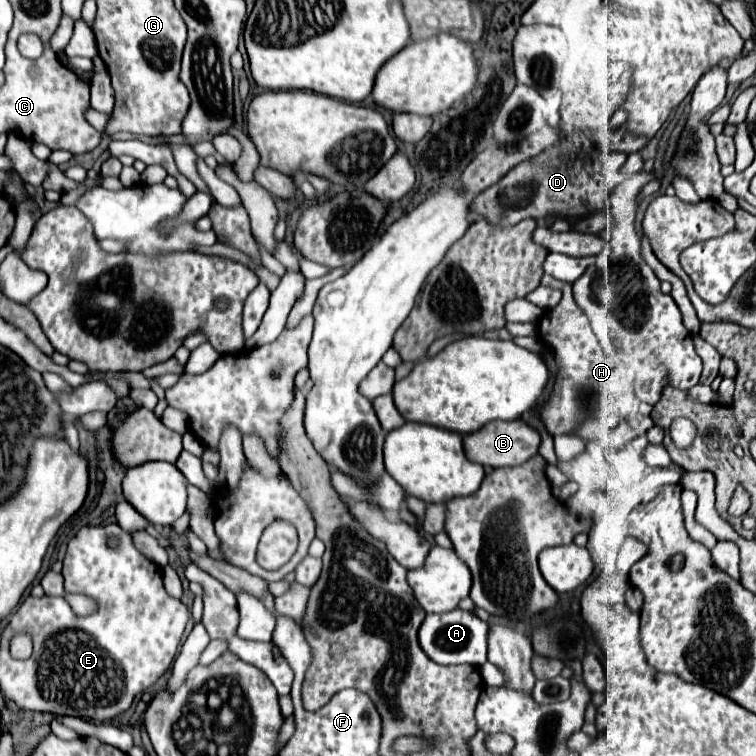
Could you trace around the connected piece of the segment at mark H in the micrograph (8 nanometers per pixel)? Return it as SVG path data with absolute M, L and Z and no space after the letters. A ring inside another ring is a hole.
M543 275L541 285L559 289L563 293L561 301L557 303L557 307L549 309L543 313L543 317L537 323L537 335L539 339L551 347L553 359L557 363L557 381L555 381L555 391L553 397L543 405L545 409L541 411L541 419L547 427L547 431L551 435L561 435L561 433L575 433L581 435L583 439L591 441L601 437L601 431L617 427L621 419L625 419L631 411L637 411L639 407L639 399L633 391L645 391L645 381L639 381L639 377L643 377L641 373L637 373L637 361L631 359L631 355L635 355L633 351L623 351L621 349L621 341L619 345L613 343L613 339L609 337L609 329L594 329L591 326L587 315L577 307L575 299L573 299L573 291L571 291L571 283L565 281L557 281L551 275Z

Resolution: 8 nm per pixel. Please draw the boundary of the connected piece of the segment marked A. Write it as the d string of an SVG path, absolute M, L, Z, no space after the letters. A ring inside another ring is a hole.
M453 609L441 615L429 613L419 629L419 643L423 651L439 665L467 663L473 667L481 667L487 661L487 633L489 633L489 625L481 621L477 615L461 609Z

